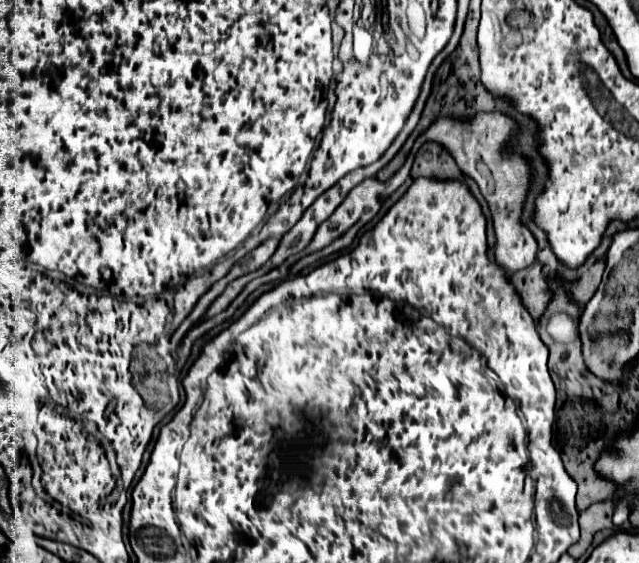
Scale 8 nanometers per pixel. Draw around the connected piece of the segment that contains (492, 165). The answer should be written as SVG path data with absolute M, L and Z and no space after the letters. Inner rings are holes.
M498 112L476 114L472 122L466 122L466 124L452 122L450 118L440 118L416 140L416 146L414 146L414 154L416 154L422 144L438 142L452 154L458 168L478 184L484 200L488 202L494 232L496 232L494 260L506 272L524 270L532 266L532 262L536 260L536 240L532 232L520 224L520 212L522 212L522 204L530 182L530 168L522 158L502 154L502 148L512 134L516 134L514 120Z

